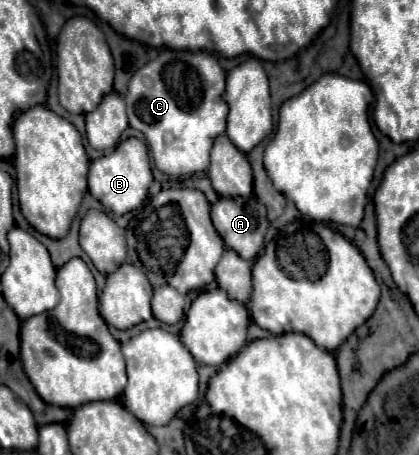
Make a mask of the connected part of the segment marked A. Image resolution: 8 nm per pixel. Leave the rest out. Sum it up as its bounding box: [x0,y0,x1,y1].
[212,196,268,262]

